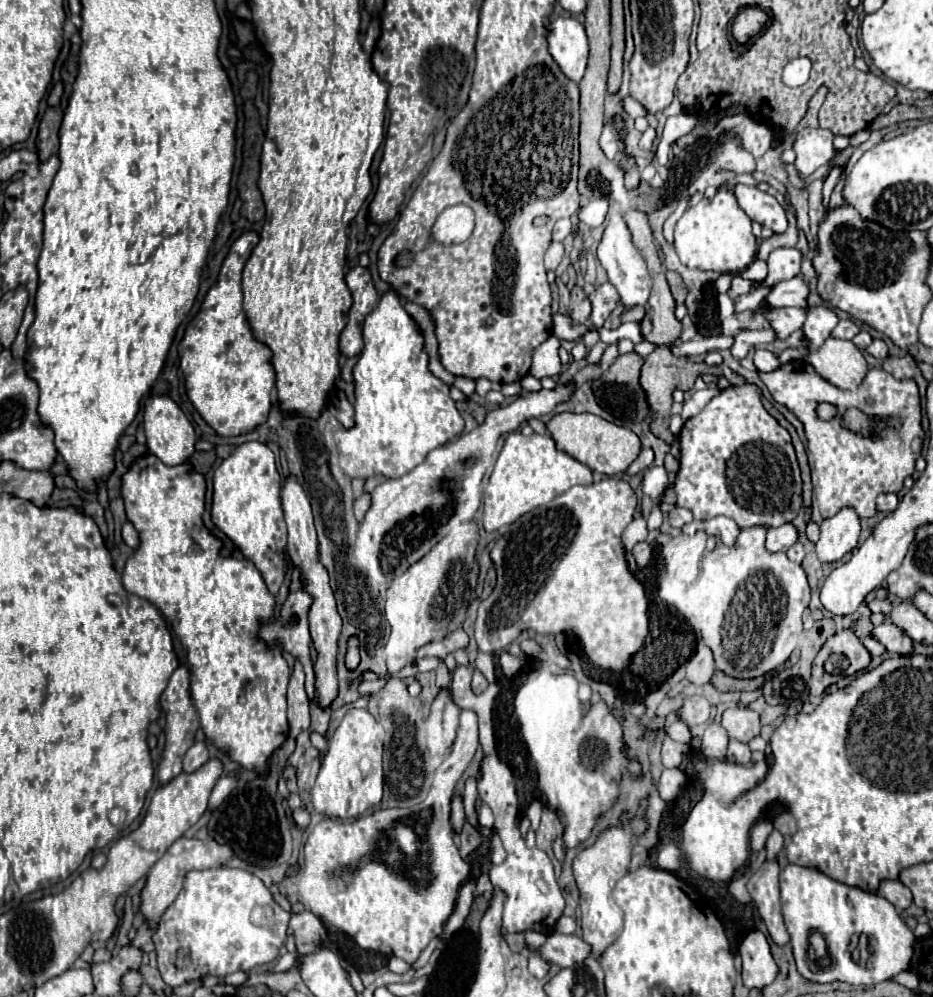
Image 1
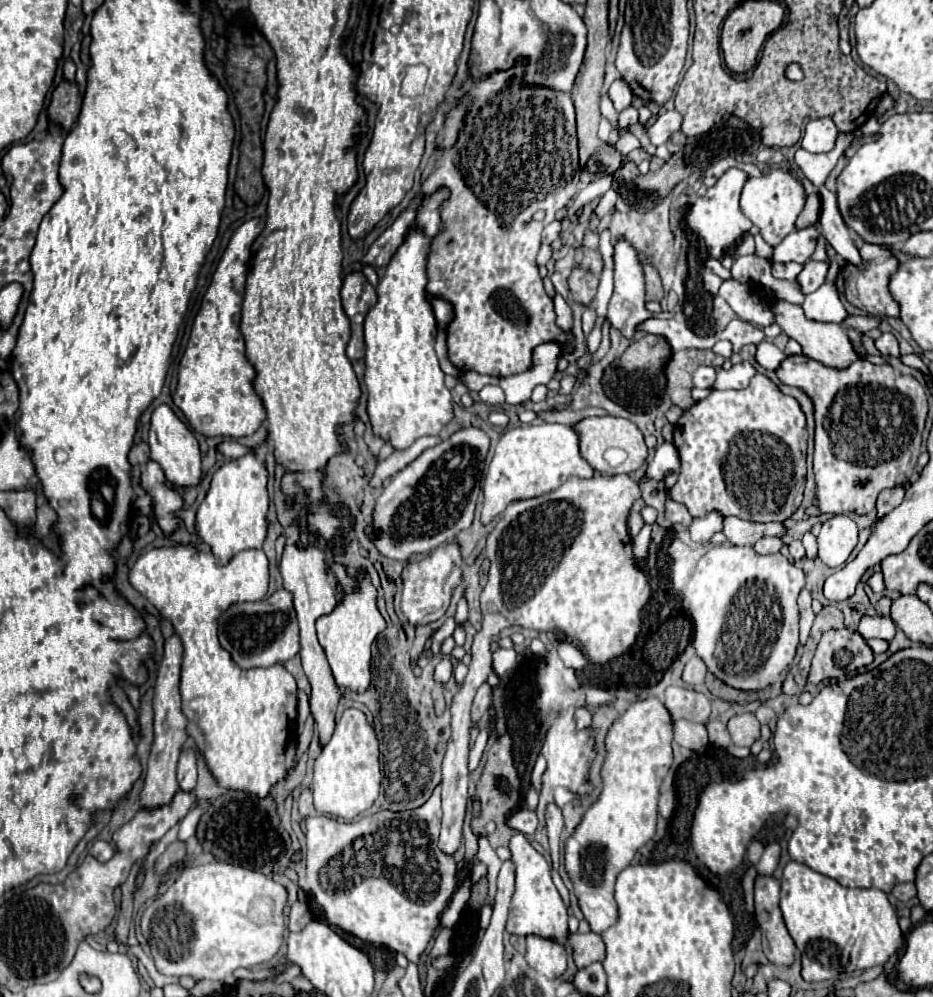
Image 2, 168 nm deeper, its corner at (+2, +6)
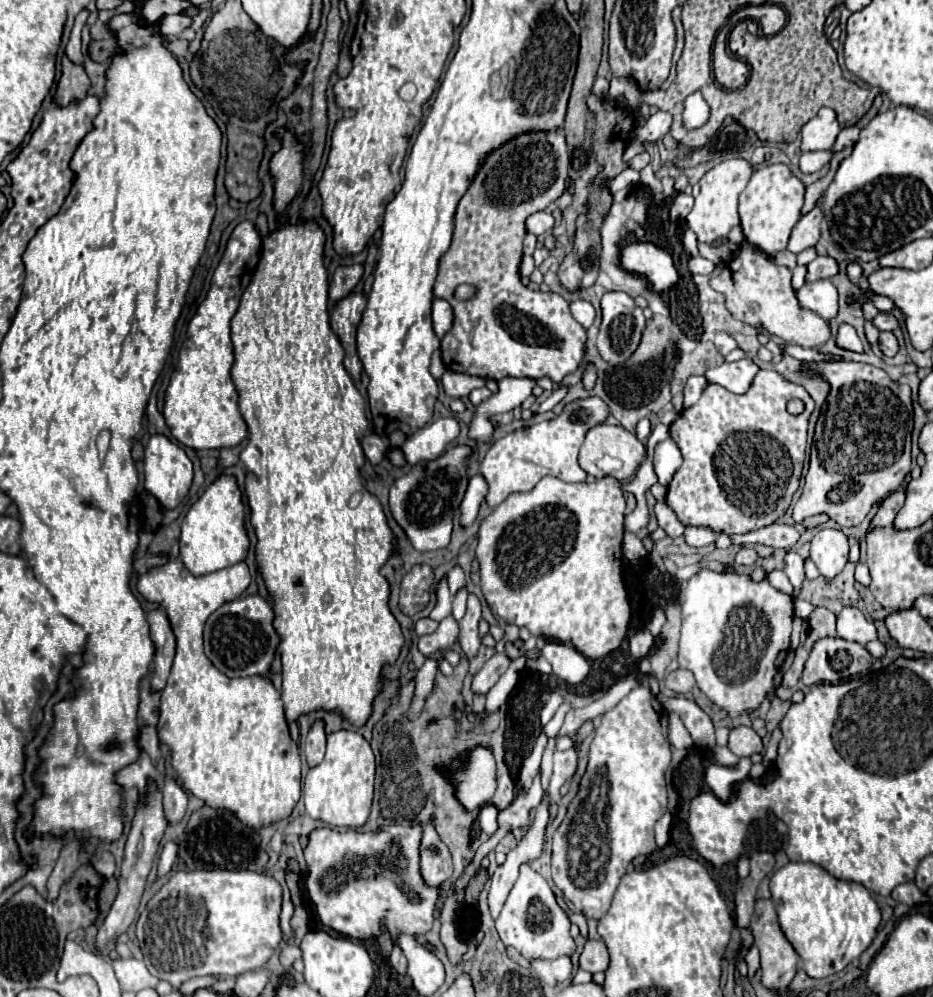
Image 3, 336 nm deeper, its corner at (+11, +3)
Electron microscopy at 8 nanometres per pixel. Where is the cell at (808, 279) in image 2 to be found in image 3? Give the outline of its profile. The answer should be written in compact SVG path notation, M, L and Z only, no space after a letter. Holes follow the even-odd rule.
M817 256L807 268L809 268L807 282L819 280L819 278L833 278L839 272L839 264L831 256Z

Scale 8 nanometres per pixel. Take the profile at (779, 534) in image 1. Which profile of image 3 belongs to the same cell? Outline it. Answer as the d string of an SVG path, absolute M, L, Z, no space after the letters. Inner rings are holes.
M741 548L741 550L737 552L737 556L735 556L735 562L741 564L741 566L753 566L757 558L759 558L759 556L757 556L757 552L755 552L753 548Z

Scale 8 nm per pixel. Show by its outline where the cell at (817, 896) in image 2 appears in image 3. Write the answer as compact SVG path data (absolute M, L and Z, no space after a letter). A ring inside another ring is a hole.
M789 862L771 876L769 888L777 902L781 930L801 956L801 968L811 978L841 972L875 938L881 912L869 890L857 882L837 880L811 862Z

